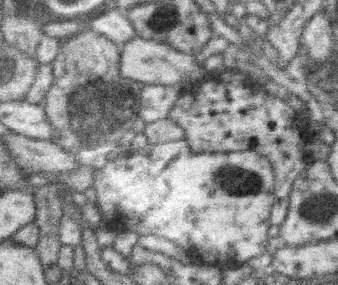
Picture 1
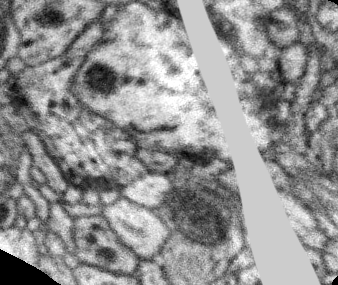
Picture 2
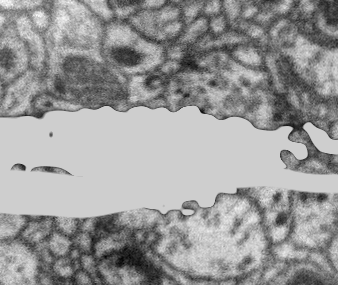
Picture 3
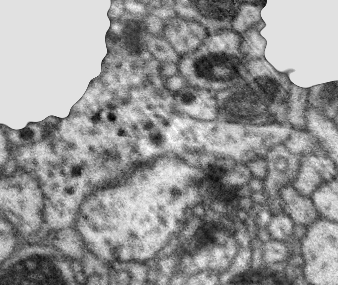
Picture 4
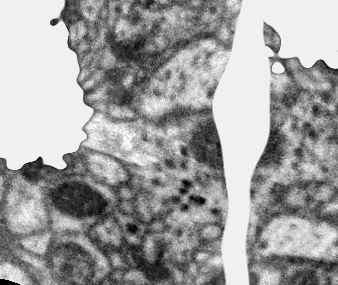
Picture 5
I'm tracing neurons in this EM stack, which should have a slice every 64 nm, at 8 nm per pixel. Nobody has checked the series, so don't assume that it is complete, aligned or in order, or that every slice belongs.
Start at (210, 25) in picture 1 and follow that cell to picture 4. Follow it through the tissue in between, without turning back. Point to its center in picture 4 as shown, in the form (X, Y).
(182, 35)

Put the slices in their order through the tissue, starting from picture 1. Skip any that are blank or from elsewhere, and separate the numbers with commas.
1, 2, 3, 4, 5

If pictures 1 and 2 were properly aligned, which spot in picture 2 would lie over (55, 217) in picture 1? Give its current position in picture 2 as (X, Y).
(318, 133)

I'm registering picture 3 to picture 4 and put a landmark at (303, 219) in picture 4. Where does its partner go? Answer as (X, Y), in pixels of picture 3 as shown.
(34, 235)

